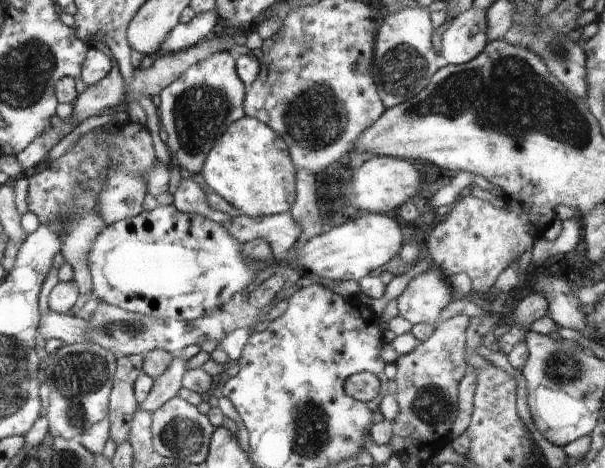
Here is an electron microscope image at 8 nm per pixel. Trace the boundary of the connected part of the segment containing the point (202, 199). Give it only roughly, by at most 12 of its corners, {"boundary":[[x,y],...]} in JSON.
{"boundary":[[181,180],[173,205],[178,211],[224,222],[230,214],[213,210],[203,188]]}

